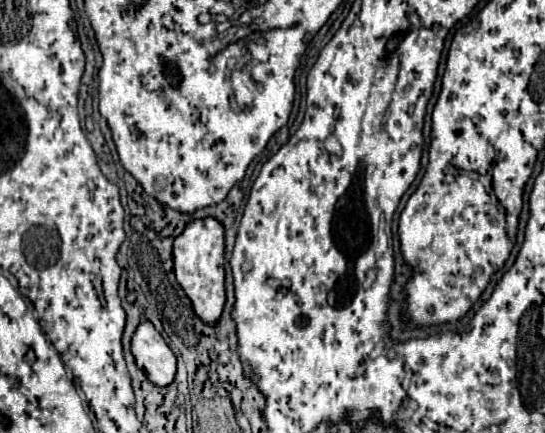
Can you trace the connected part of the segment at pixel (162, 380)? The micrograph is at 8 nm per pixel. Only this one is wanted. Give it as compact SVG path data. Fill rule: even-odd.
M143 321L133 339L131 351L135 355L137 365L145 371L149 381L159 387L165 387L175 377L175 355L161 337L161 333L151 325L151 321Z

